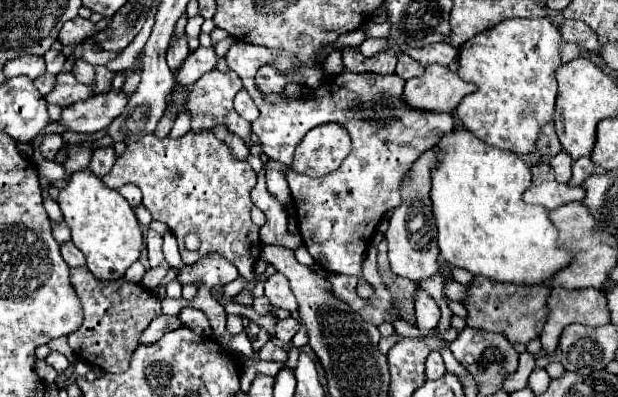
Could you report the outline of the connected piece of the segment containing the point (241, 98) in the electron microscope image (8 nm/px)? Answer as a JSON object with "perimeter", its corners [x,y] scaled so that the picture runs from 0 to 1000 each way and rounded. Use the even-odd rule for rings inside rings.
{"perimeter":[[[392,222],[392,227],[382,237],[382,247],[379,247],[379,277],[382,277],[395,302],[401,302],[401,307],[408,307],[408,302],[417,297],[417,272],[414,272],[414,262],[411,262],[411,252],[408,252],[408,242],[401,237],[398,222]]]}

